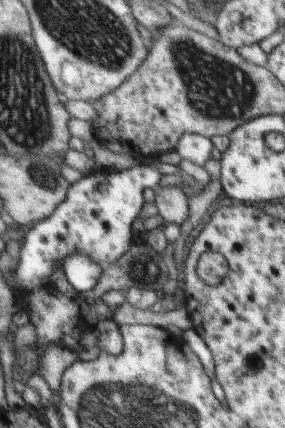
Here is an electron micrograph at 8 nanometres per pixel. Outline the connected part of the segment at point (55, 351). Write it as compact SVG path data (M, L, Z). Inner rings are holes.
M54 343L43 354L38 366L41 369L41 375L47 380L50 388L60 396L66 371L81 360L82 356L79 352Z

